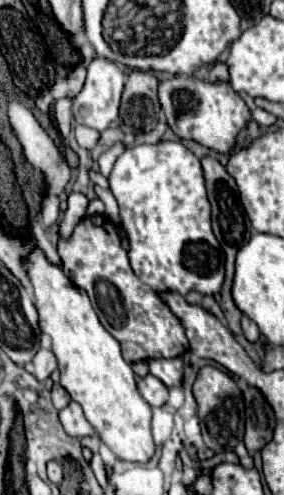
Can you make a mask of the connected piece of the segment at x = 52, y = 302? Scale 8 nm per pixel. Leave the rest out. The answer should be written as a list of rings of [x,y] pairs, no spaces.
[[[38,246],[22,258],[22,264],[34,288],[40,330],[52,340],[52,352],[62,374],[60,384],[68,390],[72,400],[82,406],[86,420],[118,458],[148,462],[156,448],[150,432],[152,408],[140,396],[134,380],[136,376],[130,364],[124,362],[120,344],[100,324],[88,294],[76,288],[58,264],[48,262],[46,254]]]

